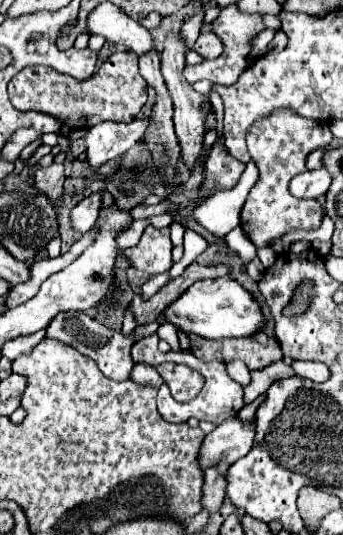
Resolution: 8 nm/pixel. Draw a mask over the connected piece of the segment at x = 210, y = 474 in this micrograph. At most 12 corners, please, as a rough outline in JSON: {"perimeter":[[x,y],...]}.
{"perimeter":[[229,465],[205,469],[203,507],[215,513],[227,487]]}

